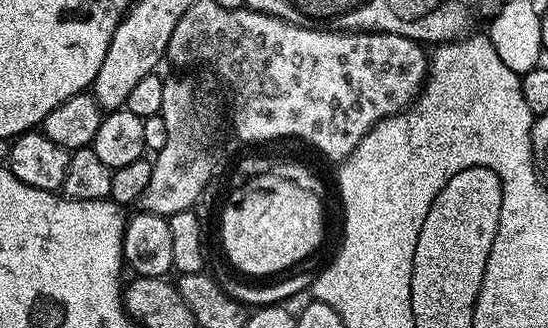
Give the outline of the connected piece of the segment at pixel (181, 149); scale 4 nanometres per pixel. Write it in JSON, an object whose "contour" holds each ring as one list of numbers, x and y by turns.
{"contour":[[183,73,180,79,164,78,165,90,161,100,161,114,165,121,165,129,169,133,165,140,165,149,154,152,151,168,153,177,149,177,149,185,140,197,138,206,154,215,170,217,190,211,196,205,199,194,207,187,211,179,211,146,215,143,215,126,219,123,219,107,215,104,215,95,211,92,211,83,207,79,198,79,198,74]]}

